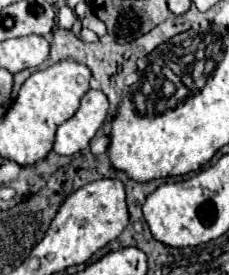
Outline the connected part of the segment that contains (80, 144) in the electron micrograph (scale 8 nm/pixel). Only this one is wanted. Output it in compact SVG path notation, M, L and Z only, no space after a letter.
M88 90L80 102L78 112L56 130L54 152L72 156L88 146L98 128L104 124L108 100L100 90Z

